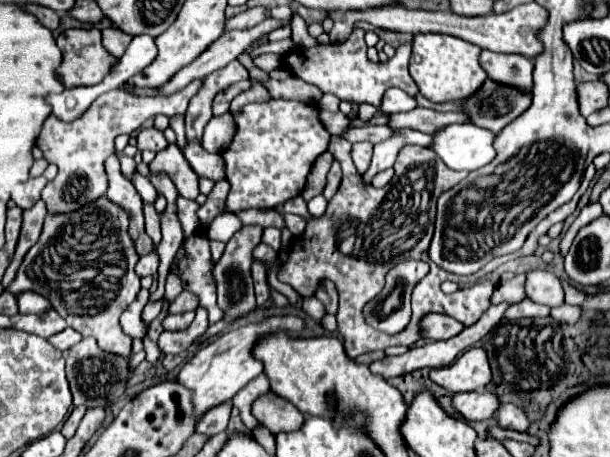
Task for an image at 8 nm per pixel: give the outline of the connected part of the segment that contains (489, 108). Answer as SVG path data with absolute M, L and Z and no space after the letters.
M486 79L476 95L470 95L462 101L462 111L468 115L470 123L492 133L500 133L512 119L530 107L530 99L530 91L504 87L502 83Z

